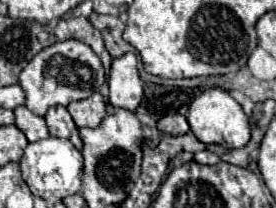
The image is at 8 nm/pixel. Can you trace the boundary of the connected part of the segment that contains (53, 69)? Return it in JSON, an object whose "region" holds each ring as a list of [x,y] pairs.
{"region":[[[64,40],[40,50],[20,72],[20,86],[26,94],[24,106],[44,116],[50,106],[68,106],[72,100],[84,100],[92,96],[104,84],[104,68],[90,46],[78,40]]]}

